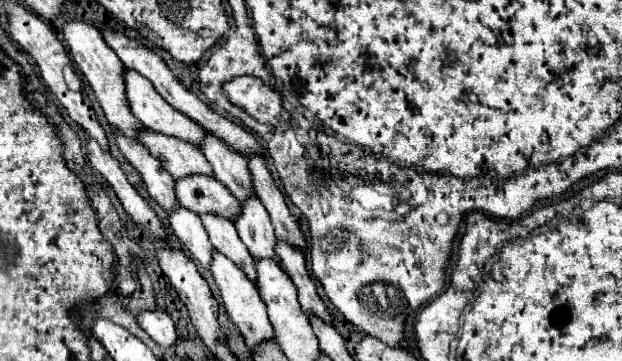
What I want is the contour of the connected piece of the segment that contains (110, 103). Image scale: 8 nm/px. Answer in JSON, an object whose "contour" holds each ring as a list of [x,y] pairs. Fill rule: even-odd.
{"contour":[[[70,18],[64,28],[62,28],[62,34],[64,34],[64,40],[66,40],[66,46],[70,48],[70,54],[74,58],[74,62],[78,64],[80,72],[86,76],[86,80],[90,82],[104,114],[106,114],[106,120],[116,128],[120,130],[124,136],[128,136],[130,140],[136,140],[138,142],[138,134],[144,130],[144,124],[140,124],[140,120],[136,120],[128,108],[128,98],[126,98],[126,82],[124,82],[124,72],[126,72],[126,66],[122,64],[122,60],[116,56],[116,52],[104,42],[102,34],[78,20],[78,18]]]}

